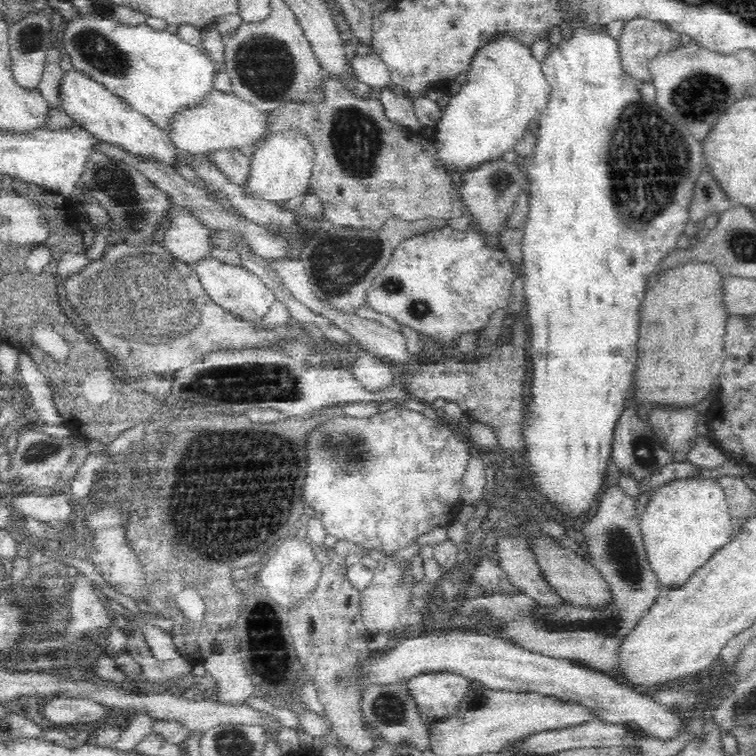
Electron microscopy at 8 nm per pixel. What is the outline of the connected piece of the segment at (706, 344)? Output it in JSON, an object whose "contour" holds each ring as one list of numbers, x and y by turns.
{"contour":[[688,263,685,265,677,266,672,270,667,270,658,275,658,282,647,289,644,296,644,301,640,306,640,327,638,338,638,362,636,368,636,374,634,376,634,382,636,382,636,400,642,402,642,404,650,404,651,409,656,407,672,407,672,409,685,409,686,407,692,407,703,401,712,392,712,384,719,380,721,369,724,362,724,334,726,327,726,320,728,315,726,313,723,298,722,298,722,278,723,276,718,274,716,267,710,265,710,263]]}

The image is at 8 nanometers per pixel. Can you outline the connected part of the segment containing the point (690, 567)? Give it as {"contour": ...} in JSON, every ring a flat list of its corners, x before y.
{"contour":[[690,476,669,481,658,488,638,517,648,560,661,587,675,589,686,584,696,570,703,567,719,548,733,539,735,528,729,507,724,491,716,485,714,478]]}

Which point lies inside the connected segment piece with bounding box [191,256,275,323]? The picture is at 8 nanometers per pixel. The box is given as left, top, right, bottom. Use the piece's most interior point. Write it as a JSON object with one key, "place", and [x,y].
{"place":[242,293]}

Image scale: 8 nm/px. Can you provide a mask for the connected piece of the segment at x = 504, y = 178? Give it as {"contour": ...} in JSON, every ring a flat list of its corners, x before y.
{"contour":[[503,159,485,162,478,169,474,168,461,174,460,193,464,212,473,218,472,227,478,229,486,242,494,245,502,232,508,228,507,220,513,213,515,200,522,190,522,183,526,183,526,174,515,163]]}

